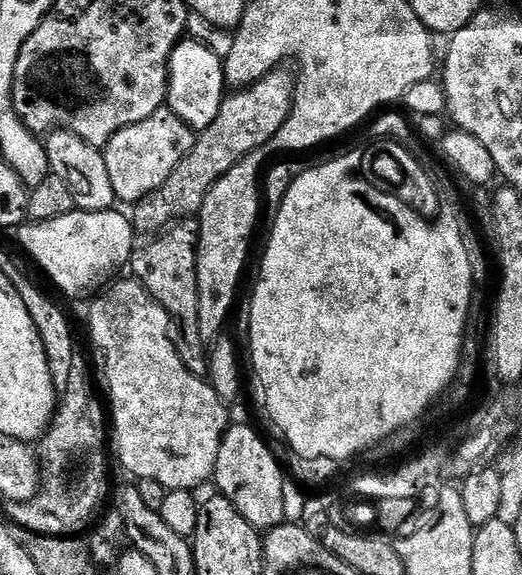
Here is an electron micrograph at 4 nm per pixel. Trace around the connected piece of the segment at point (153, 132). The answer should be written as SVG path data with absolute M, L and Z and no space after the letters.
M169 108L158 110L152 116L148 116L148 120L140 120L128 128L116 132L116 136L109 138L104 147L104 164L108 166L108 180L112 182L115 199L119 203L137 204L152 191L158 190L160 184L164 184L164 180L168 180L168 176L172 176L176 164L180 164L180 160L194 147L195 137L195 131L191 130L188 124L184 124L180 120L180 116L173 114Z

